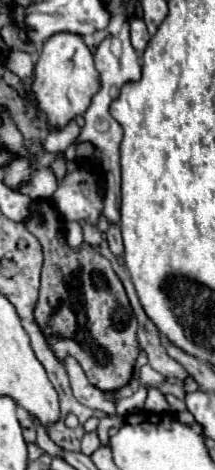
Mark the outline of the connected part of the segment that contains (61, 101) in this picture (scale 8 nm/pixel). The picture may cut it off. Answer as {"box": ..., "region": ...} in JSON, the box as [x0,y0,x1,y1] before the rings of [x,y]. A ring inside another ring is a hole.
{"box":[31,32,99,130],"region":[[[61,32],[45,42],[39,60],[35,64],[31,92],[37,102],[39,118],[43,118],[49,130],[65,128],[73,118],[85,114],[85,110],[91,104],[91,96],[97,92],[97,86],[99,76],[93,66],[93,56],[81,36]]]}

